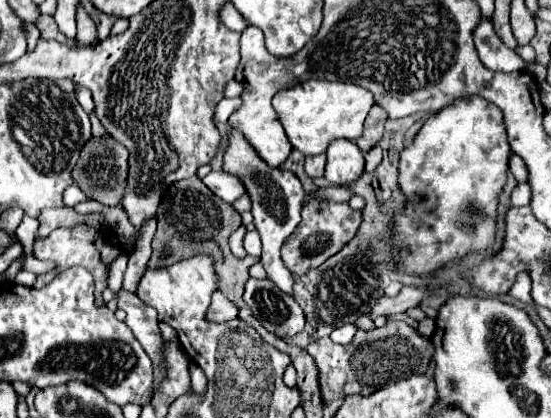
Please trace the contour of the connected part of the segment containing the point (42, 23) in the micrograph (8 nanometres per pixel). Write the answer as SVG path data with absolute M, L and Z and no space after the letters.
M39 16L39 20L35 22L35 26L39 28L41 38L45 38L45 40L57 40L57 42L75 46L75 40L67 40L67 36L63 36L59 32L59 28L57 28L57 24L55 24L55 20L51 16Z

